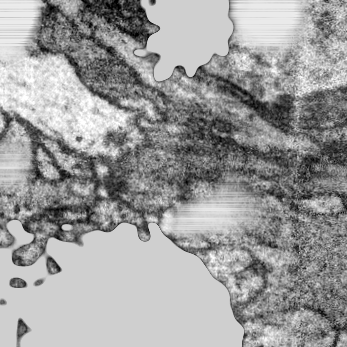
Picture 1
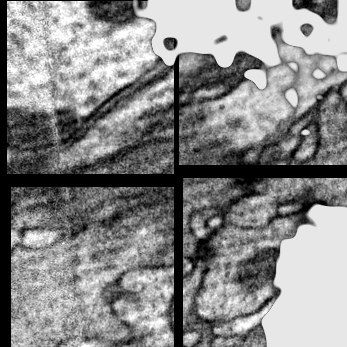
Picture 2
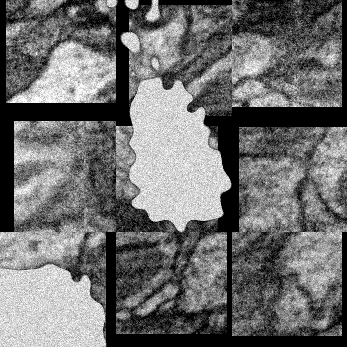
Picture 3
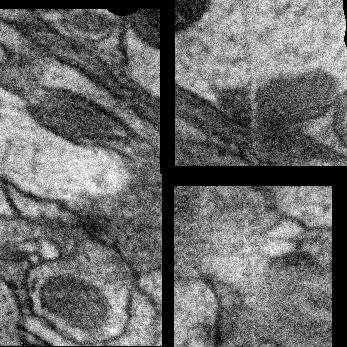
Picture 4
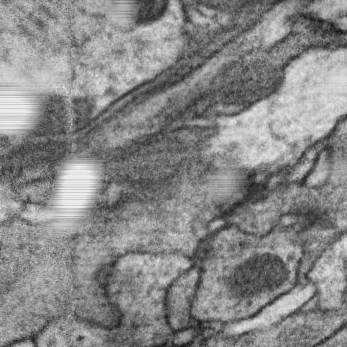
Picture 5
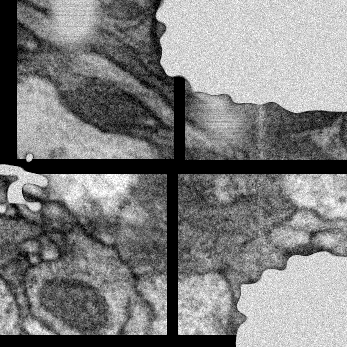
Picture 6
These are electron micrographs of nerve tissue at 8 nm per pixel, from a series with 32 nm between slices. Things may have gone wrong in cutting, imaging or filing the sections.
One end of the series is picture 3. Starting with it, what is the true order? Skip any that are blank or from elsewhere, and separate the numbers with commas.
3, 6, 4, 5, 2, 1

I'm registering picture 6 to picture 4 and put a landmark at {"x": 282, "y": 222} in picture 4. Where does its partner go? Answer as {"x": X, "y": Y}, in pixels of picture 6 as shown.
{"x": 296, "y": 213}

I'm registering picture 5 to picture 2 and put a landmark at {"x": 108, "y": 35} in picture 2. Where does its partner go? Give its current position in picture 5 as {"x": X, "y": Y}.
{"x": 132, "y": 30}

